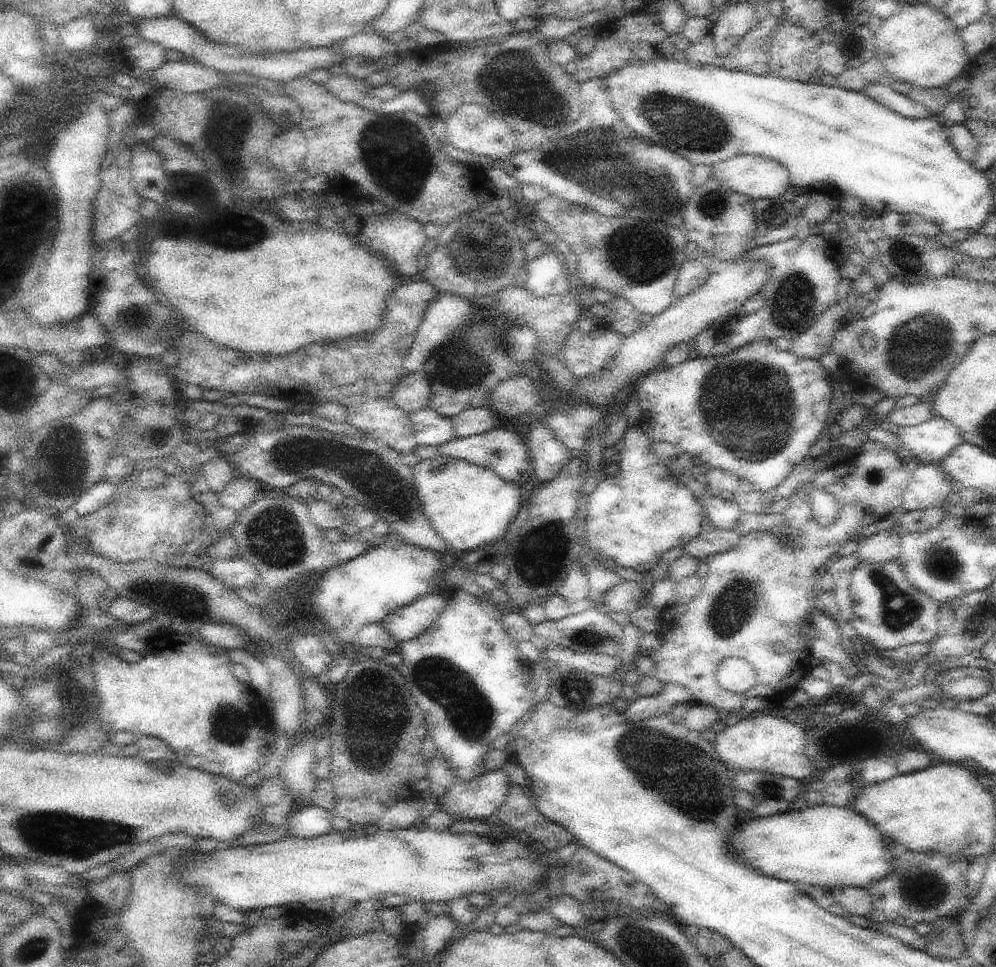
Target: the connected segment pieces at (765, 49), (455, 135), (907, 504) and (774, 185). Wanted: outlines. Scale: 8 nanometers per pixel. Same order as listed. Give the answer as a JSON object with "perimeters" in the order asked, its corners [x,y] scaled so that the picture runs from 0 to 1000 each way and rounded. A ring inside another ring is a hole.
{"perimeters":[[[[773,12],[772,17],[762,22],[757,31],[749,35],[739,51],[722,61],[721,68],[758,78],[773,78],[772,52],[781,24],[782,17]]],[[[466,107],[458,116],[455,116],[447,124],[448,146],[462,155],[468,155],[472,159],[482,159],[493,163],[500,170],[510,165],[518,158],[519,143],[516,133],[504,122],[494,118],[490,113],[478,107]]],[[[922,479],[923,484],[917,488],[916,496],[912,499],[907,511],[907,525],[911,528],[926,527],[930,524],[947,524],[952,518],[952,511],[960,505],[956,495],[950,490],[944,480]]],[[[741,160],[719,169],[714,174],[714,183],[731,192],[733,196],[752,203],[758,208],[789,202],[788,199],[795,193],[793,181],[787,172],[763,160]]]]}

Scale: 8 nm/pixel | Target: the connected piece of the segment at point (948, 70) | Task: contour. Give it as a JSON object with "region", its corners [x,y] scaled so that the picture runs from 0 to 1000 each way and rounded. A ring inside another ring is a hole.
{"region":[[[934,4],[911,5],[891,19],[879,36],[879,57],[896,75],[897,82],[929,92],[954,87],[974,64],[965,31]]]}

